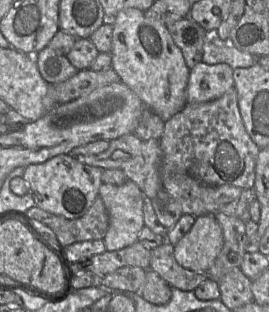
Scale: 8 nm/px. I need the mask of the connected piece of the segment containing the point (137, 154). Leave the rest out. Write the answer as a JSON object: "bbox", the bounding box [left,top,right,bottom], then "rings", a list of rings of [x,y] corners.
{"bbox":[76,133,163,200],"rings":[[[130,133],[111,140],[109,147],[102,153],[96,155],[78,155],[76,159],[80,163],[89,166],[121,170],[127,179],[133,181],[144,196],[150,200],[163,188],[160,174],[162,150],[158,140],[141,140],[134,133]]]}

